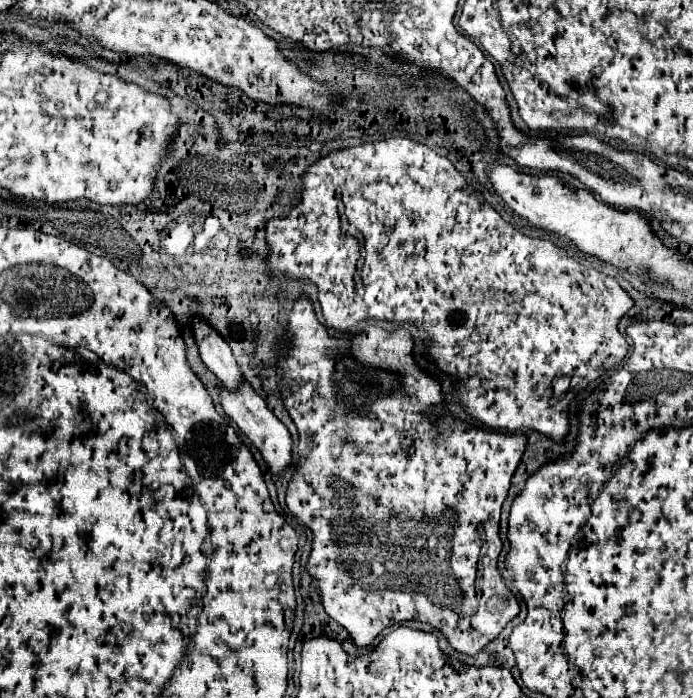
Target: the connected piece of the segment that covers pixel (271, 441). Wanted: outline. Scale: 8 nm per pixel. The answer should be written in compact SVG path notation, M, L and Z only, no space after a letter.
M218 382L218 390L220 390L220 402L222 402L224 412L242 430L242 434L250 440L250 444L260 450L262 458L268 464L270 474L272 476L282 476L284 470L288 470L288 466L292 464L292 438L290 438L288 428L268 410L266 402L250 388L250 384L242 386L238 392L230 392Z

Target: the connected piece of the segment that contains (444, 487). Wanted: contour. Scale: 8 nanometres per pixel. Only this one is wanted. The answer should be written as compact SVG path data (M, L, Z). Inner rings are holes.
M300 298L296 304L294 304L294 310L288 318L288 334L290 334L290 342L292 342L292 350L286 358L286 362L282 362L280 366L286 370L286 376L284 376L284 406L288 410L288 414L304 414L300 416L302 424L306 424L306 430L312 430L312 444L310 448L306 450L306 454L300 456L300 462L298 462L298 472L294 474L290 486L288 486L288 494L286 494L286 504L288 504L288 510L298 516L314 534L314 544L312 544L312 554L308 558L308 572L318 580L318 590L320 590L320 596L322 596L322 604L324 604L324 610L326 614L336 620L338 624L342 624L348 634L352 636L354 644L356 646L368 646L372 644L372 640L384 630L384 628L390 628L394 624L402 624L402 622L410 622L410 620L416 620L416 622L426 622L434 628L438 628L450 642L450 646L462 654L478 654L488 642L492 642L502 630L504 626L514 620L520 612L520 606L518 606L518 600L516 596L502 584L496 582L496 558L500 554L500 548L502 548L502 542L498 538L498 524L500 524L500 508L502 508L502 502L508 494L508 488L510 488L510 478L522 458L522 452L524 452L524 446L526 446L526 438L524 436L508 436L508 434L500 434L500 432L486 432L482 428L476 428L476 426L468 426L464 422L454 422L450 416L446 418L432 418L428 420L426 416L422 414L400 414L400 402L410 402L414 404L416 402L416 386L430 386L430 376L422 374L420 368L416 366L414 362L414 356L412 356L412 348L414 348L414 342L412 342L412 336L406 332L406 330L384 330L380 326L364 326L360 336L352 338L352 340L334 340L328 336L326 328L316 320L314 316L314 310L312 310L312 304L308 302L308 298ZM338 352L350 352L352 356L356 356L356 360L360 360L362 364L370 364L374 368L386 368L386 370L396 370L404 376L402 384L404 388L398 392L398 394L390 394L390 396L384 396L384 398L376 398L376 402L370 406L368 412L362 412L362 414L354 414L354 412L348 412L346 406L336 398L336 392L334 392L334 386L332 386L332 370L334 370L334 354ZM430 522L438 522L438 530L434 530L434 526L430 526ZM422 542L428 542L428 554L426 558L412 558L410 554L422 554ZM420 582L424 582L426 590L420 590Z

